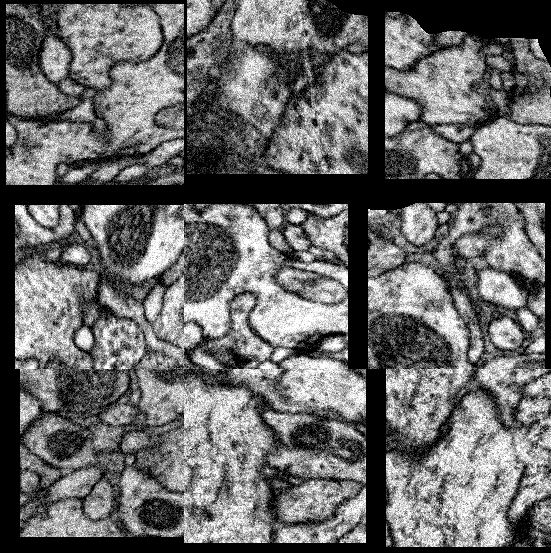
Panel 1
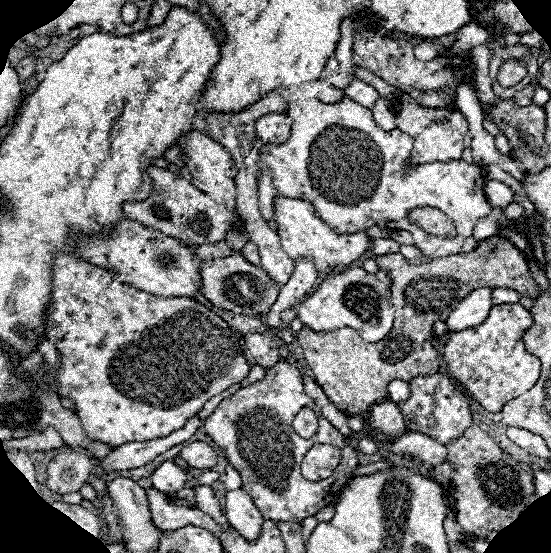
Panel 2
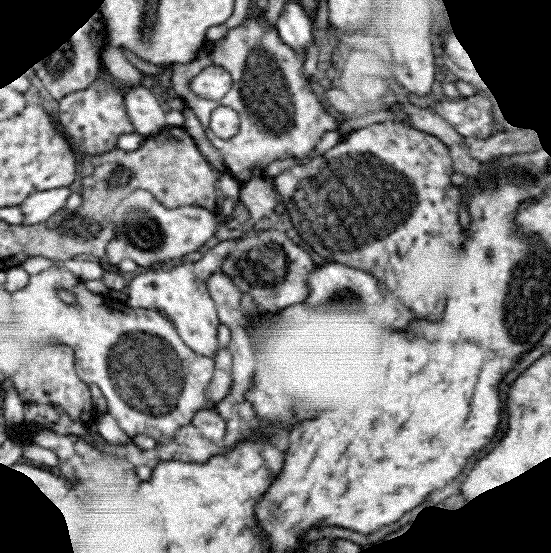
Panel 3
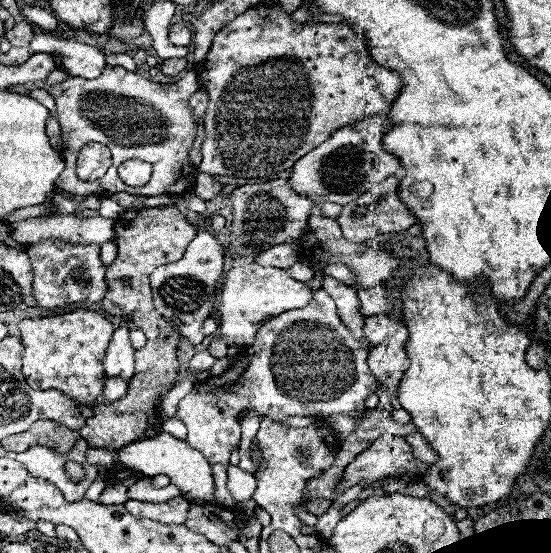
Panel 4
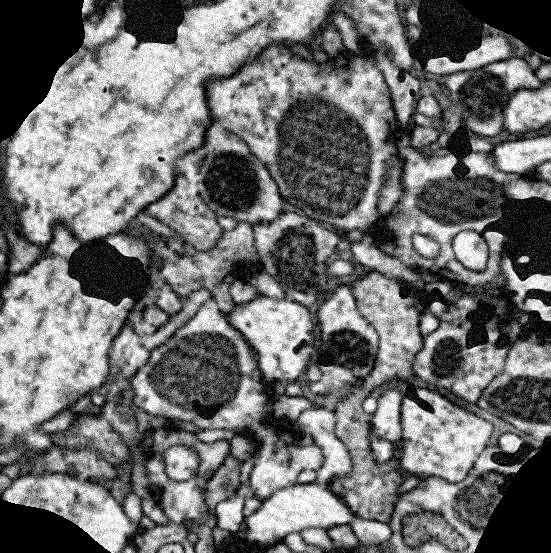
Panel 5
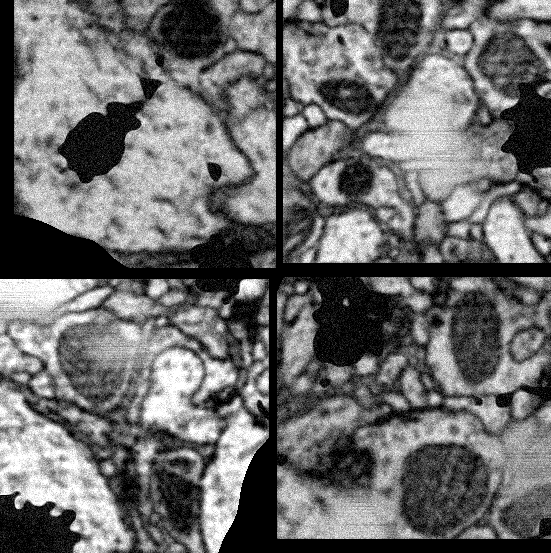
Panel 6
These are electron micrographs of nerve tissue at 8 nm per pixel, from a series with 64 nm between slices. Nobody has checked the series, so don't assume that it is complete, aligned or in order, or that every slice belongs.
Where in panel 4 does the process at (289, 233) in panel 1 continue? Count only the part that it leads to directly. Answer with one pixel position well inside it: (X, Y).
(217, 348)

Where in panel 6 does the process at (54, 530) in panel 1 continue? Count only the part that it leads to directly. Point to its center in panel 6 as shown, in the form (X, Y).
(347, 243)

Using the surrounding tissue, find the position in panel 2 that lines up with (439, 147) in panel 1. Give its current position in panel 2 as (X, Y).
(290, 505)

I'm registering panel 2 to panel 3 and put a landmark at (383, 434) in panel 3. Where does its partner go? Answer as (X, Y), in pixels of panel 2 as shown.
(99, 139)

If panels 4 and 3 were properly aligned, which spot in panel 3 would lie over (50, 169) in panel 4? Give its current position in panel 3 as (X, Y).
(179, 51)

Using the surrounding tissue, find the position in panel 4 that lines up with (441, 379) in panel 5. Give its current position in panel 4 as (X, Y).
(80, 295)

